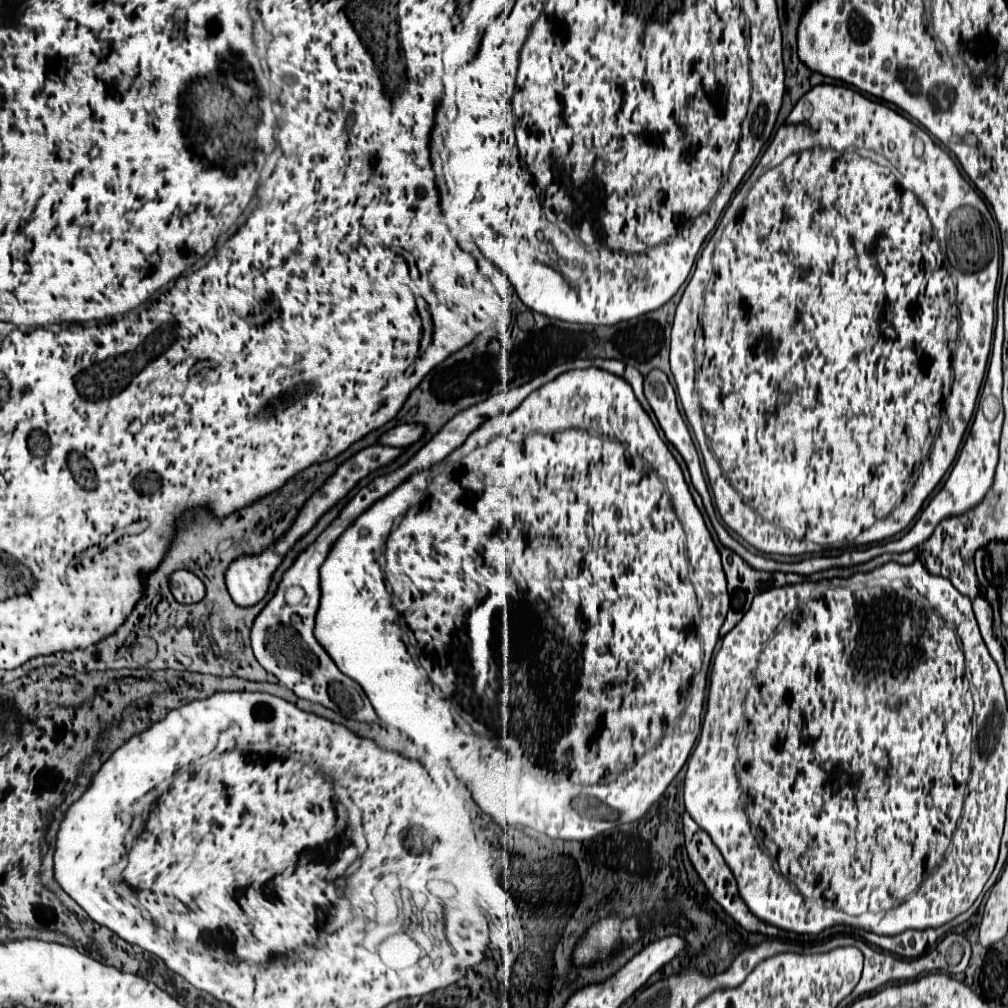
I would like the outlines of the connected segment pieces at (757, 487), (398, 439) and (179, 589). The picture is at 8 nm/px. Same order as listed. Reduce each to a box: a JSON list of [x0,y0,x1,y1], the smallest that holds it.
[[671,85,999,555],[379,423,425,447],[171,571,205,603]]

